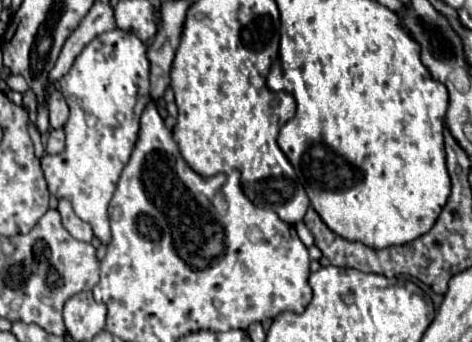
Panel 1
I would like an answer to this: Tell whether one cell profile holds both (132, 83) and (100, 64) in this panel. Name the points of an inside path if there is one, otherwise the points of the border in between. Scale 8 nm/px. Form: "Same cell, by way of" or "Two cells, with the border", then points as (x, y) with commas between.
Same cell, by way of (118, 68)

